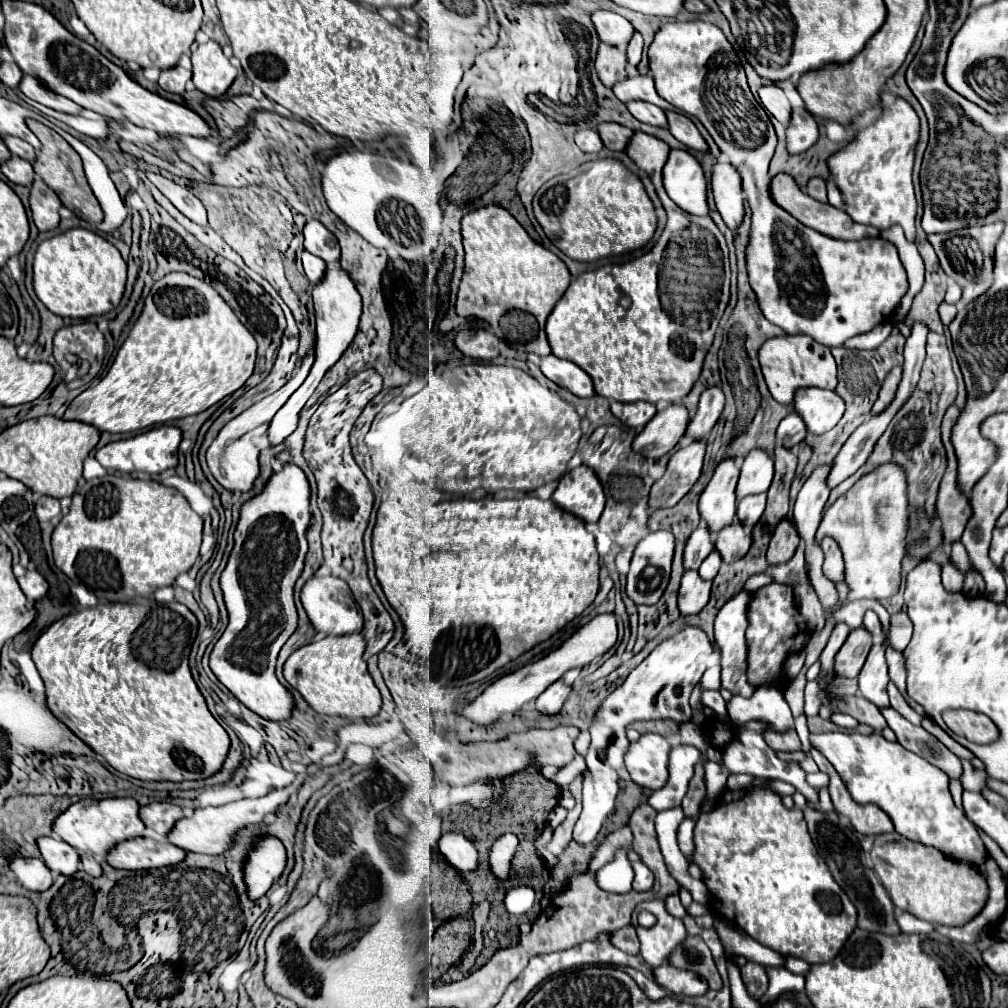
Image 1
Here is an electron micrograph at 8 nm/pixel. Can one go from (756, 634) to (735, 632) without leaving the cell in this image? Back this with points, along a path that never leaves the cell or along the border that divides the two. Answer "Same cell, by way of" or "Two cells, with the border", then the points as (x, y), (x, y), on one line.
Two cells, with the border (753, 592), (753, 600), (750, 600), (749, 605), (748, 629), (746, 632), (746, 644), (748, 650), (747, 677), (749, 683), (752, 683), (756, 688)

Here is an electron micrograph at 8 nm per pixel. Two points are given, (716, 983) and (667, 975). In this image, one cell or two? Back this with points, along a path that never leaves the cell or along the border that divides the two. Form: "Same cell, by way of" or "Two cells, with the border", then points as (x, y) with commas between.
Two cells, with the border (669, 962), (680, 970), (694, 971), (705, 979), (710, 989)

